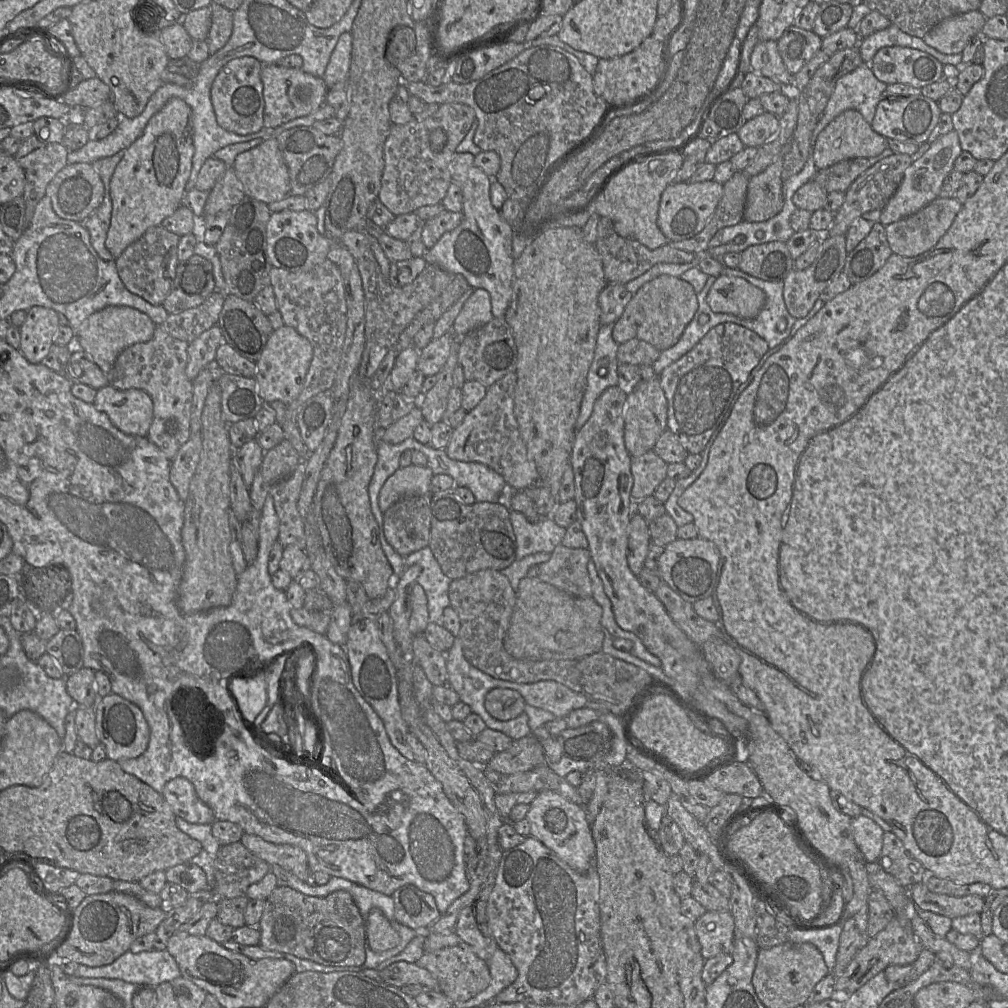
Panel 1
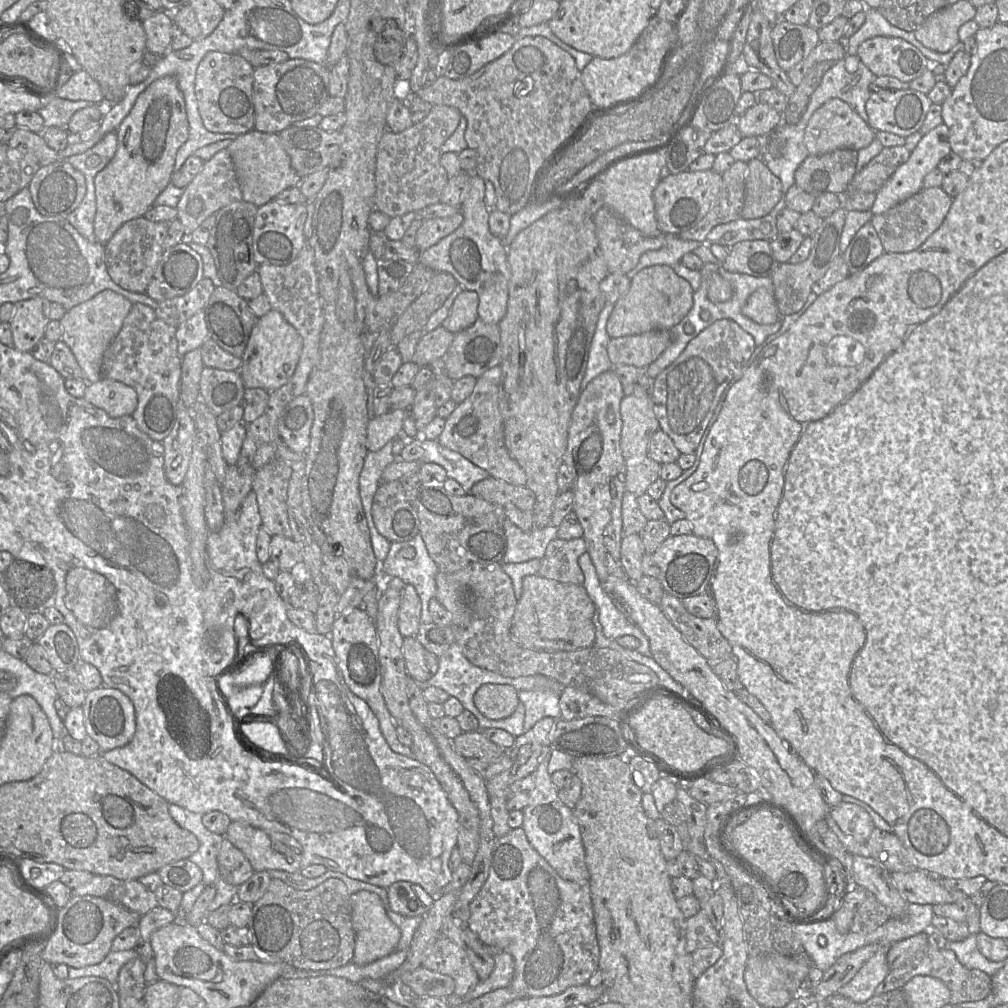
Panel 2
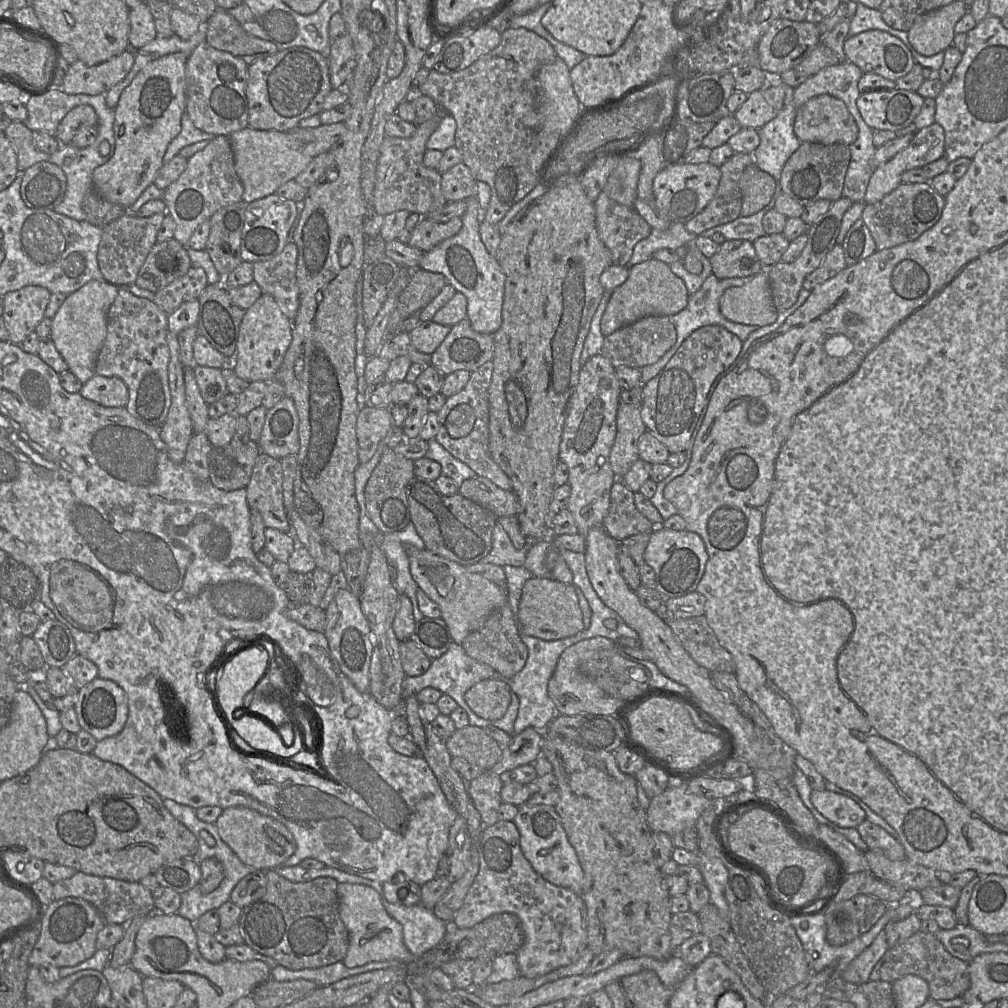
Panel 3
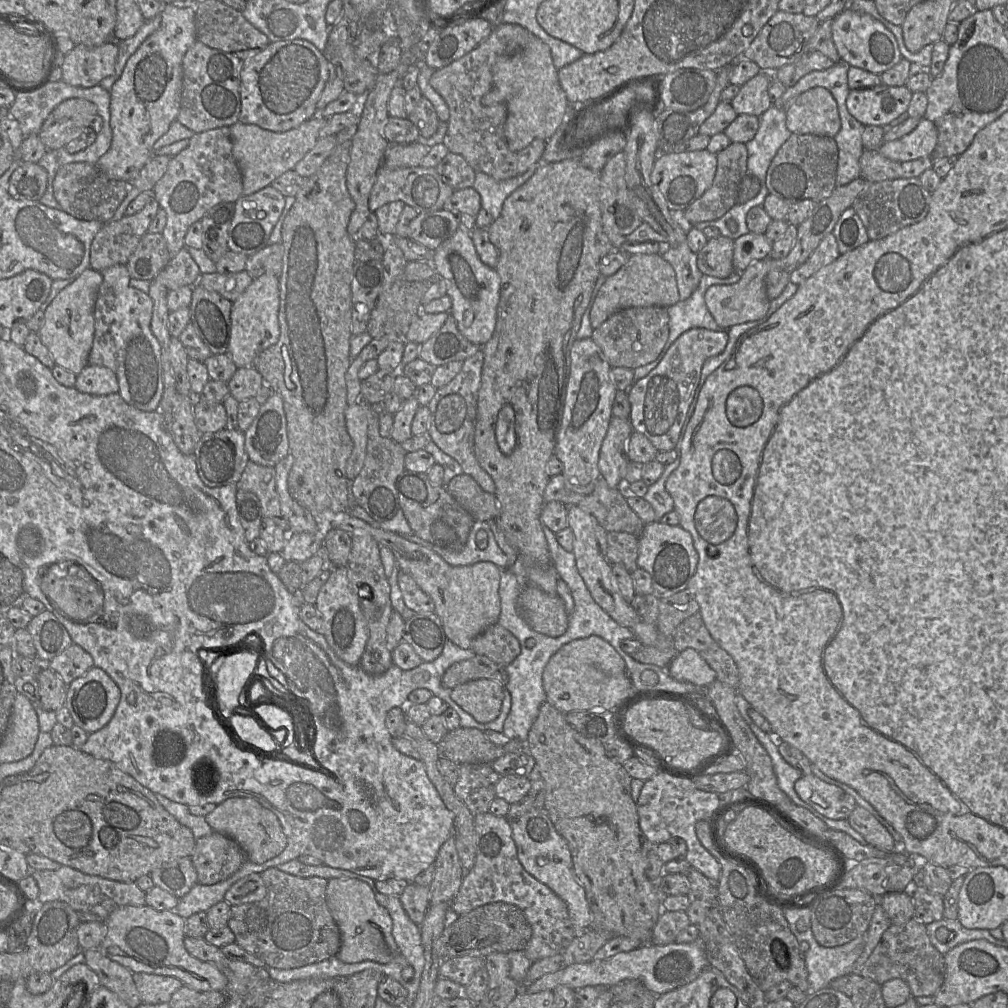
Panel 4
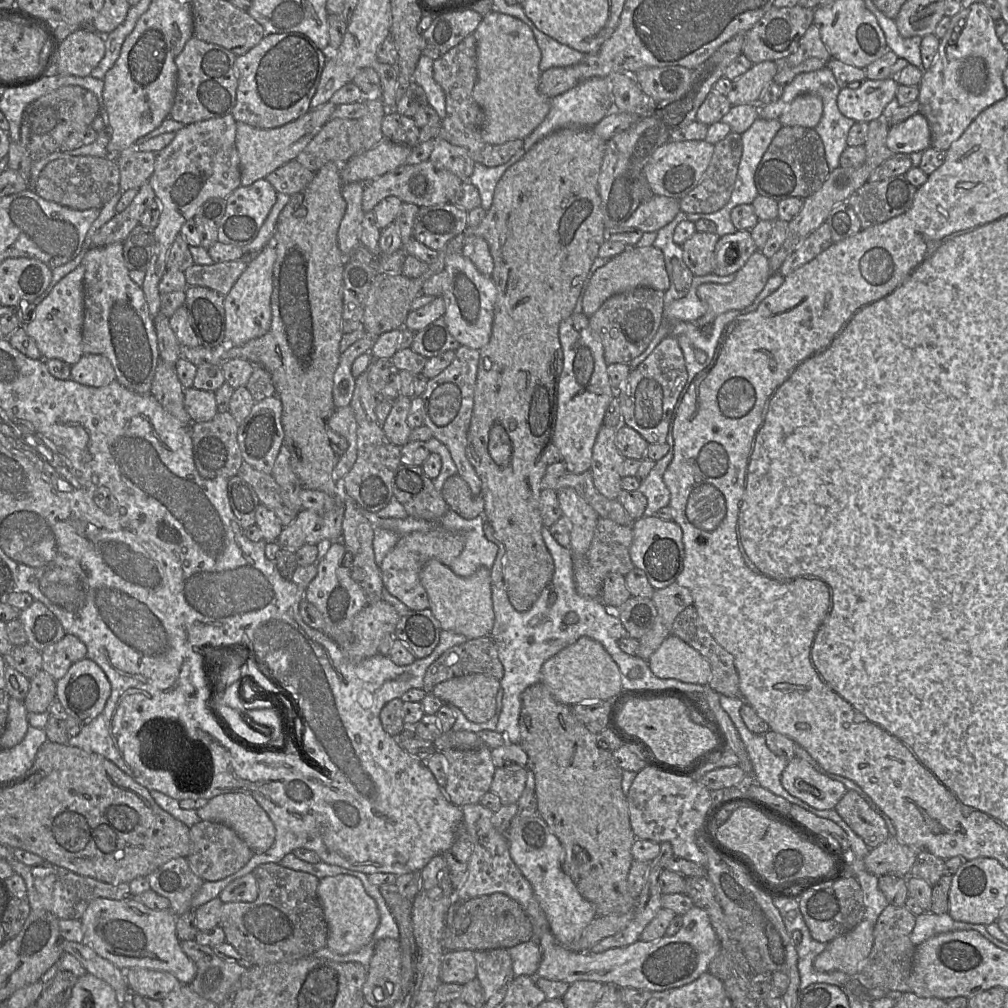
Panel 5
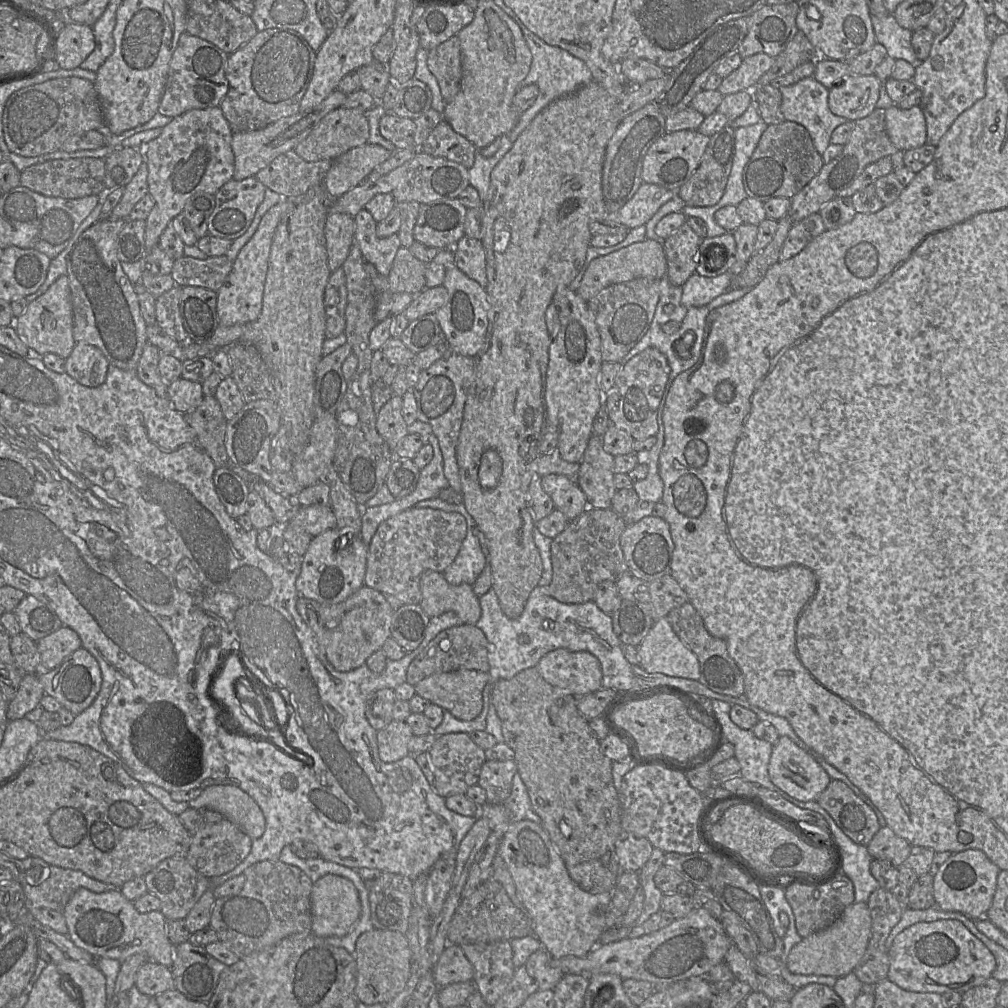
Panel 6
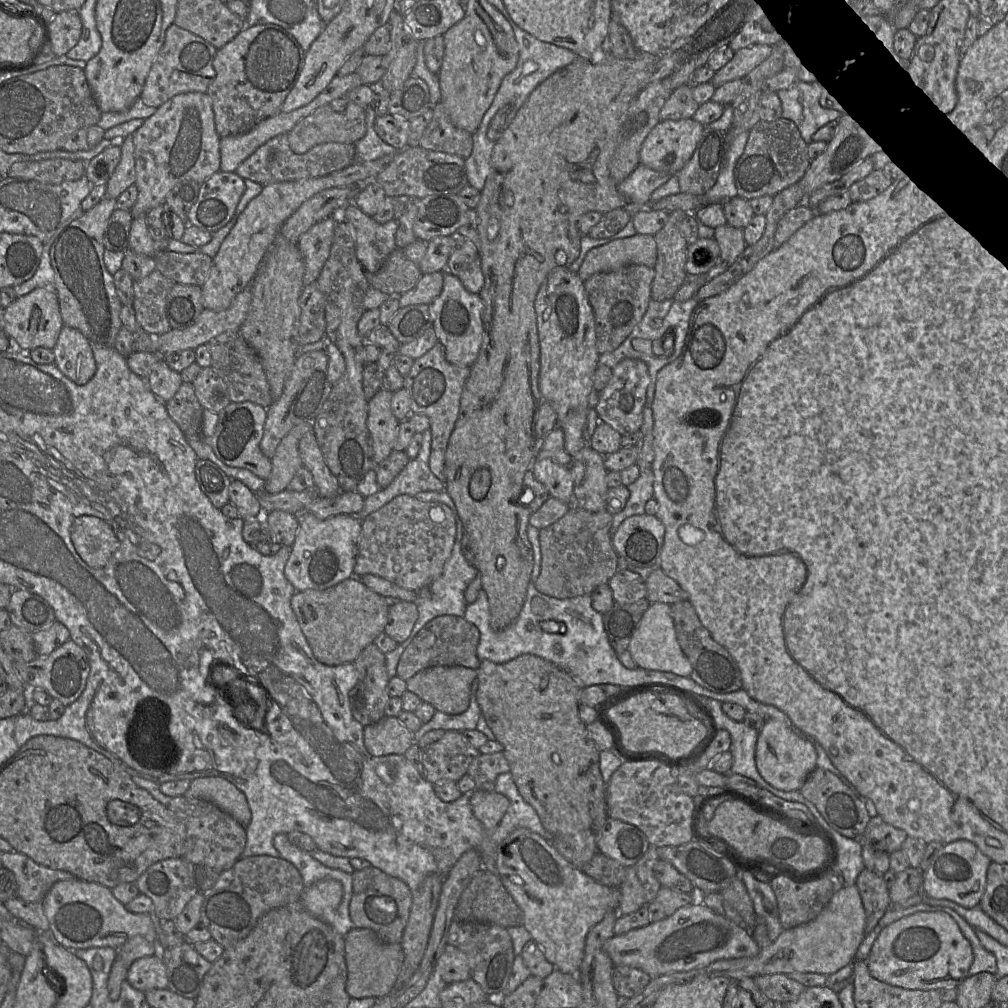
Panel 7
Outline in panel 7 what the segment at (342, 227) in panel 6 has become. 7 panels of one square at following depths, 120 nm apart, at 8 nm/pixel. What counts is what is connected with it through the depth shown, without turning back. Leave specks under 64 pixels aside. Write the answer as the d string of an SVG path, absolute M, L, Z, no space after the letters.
M337 217L328 218L313 225L297 240L296 245L303 256L304 286L315 283L327 261L337 225Z

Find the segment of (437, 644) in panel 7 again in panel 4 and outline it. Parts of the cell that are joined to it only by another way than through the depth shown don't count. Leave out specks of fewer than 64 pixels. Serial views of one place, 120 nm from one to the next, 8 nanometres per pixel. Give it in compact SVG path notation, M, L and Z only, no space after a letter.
M475 655L469 660L451 665L443 674L441 684L444 688L454 687L477 679L491 679L499 682L503 687L508 682L506 667L502 667L486 656Z

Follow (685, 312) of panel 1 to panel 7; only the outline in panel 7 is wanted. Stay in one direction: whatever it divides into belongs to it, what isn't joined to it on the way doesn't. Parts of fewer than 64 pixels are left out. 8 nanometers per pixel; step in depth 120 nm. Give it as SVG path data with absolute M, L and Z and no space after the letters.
M637 233L589 250L577 274L584 282L594 274L616 271L628 265L654 268L656 261L657 246L654 237Z

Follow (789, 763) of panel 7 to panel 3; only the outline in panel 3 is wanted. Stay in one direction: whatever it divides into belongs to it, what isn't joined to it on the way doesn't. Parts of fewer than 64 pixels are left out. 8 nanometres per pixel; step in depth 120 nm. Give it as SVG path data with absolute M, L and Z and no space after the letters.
M827 789L813 790L811 802L819 813L843 828L857 828L866 819L864 810L854 800Z

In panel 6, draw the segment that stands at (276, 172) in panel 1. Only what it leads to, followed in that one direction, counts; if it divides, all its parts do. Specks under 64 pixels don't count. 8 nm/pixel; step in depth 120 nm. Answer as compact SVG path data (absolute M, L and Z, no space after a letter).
M335 89L319 105L309 110L281 118L258 130L234 133L231 142L231 148L235 157L233 179L239 181L255 177L261 169L265 168L276 157L289 150L294 150L328 113L343 106L346 98L346 94Z

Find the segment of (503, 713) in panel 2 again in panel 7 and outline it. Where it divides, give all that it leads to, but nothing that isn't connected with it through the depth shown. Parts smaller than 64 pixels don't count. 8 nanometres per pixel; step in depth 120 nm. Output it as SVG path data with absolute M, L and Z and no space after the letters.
M436 666L418 672L406 682L407 691L431 704L437 711L458 715L470 705L471 687L477 679L477 670L464 666Z

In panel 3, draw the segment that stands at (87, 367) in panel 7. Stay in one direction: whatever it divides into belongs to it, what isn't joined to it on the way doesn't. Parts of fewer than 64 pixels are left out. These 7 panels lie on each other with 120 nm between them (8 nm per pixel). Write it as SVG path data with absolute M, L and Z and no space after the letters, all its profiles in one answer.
M98 374L82 384L79 394L105 407L125 407L129 400L128 389L122 379Z

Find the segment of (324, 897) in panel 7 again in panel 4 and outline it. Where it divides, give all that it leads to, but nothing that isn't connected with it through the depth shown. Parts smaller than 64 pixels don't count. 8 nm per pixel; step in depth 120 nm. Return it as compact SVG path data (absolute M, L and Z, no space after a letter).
M332 878L326 888L326 903L341 935L341 947L337 958L347 964L373 961L381 964L402 965L401 976L405 981L414 977L414 969L401 955L392 935L392 919L386 908L375 900L368 884L351 878Z

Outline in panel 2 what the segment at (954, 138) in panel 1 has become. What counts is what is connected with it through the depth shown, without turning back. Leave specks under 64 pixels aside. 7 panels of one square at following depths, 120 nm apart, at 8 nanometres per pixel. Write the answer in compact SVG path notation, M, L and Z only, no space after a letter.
M945 123L940 124L922 136L915 149L911 152L908 161L899 166L875 193L876 198L871 207L872 214L881 214L919 192L923 188L924 177L932 170L936 169L938 163L951 152L949 130Z

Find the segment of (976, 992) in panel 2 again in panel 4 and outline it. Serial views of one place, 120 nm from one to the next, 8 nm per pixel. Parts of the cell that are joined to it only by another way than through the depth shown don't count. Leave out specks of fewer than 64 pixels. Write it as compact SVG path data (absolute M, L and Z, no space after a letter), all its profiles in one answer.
M912 918L904 924L889 926L859 975L880 985L901 979L908 984L912 997L933 997L944 982L944 955L931 943L926 926Z

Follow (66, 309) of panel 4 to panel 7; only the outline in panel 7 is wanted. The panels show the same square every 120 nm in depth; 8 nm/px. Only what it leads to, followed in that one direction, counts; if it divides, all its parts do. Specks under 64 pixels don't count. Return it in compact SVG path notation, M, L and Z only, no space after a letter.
M54 285L36 288L28 294L16 298L7 308L1 310L1 316L1 327L12 345L17 345L25 352L38 347L52 350L64 326Z

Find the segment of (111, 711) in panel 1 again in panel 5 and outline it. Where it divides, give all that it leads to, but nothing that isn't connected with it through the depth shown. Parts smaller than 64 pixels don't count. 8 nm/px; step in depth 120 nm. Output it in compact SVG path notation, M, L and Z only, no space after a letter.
M88 657L73 663L67 673L56 680L56 700L69 716L82 724L103 711L110 694L111 684L106 674Z

